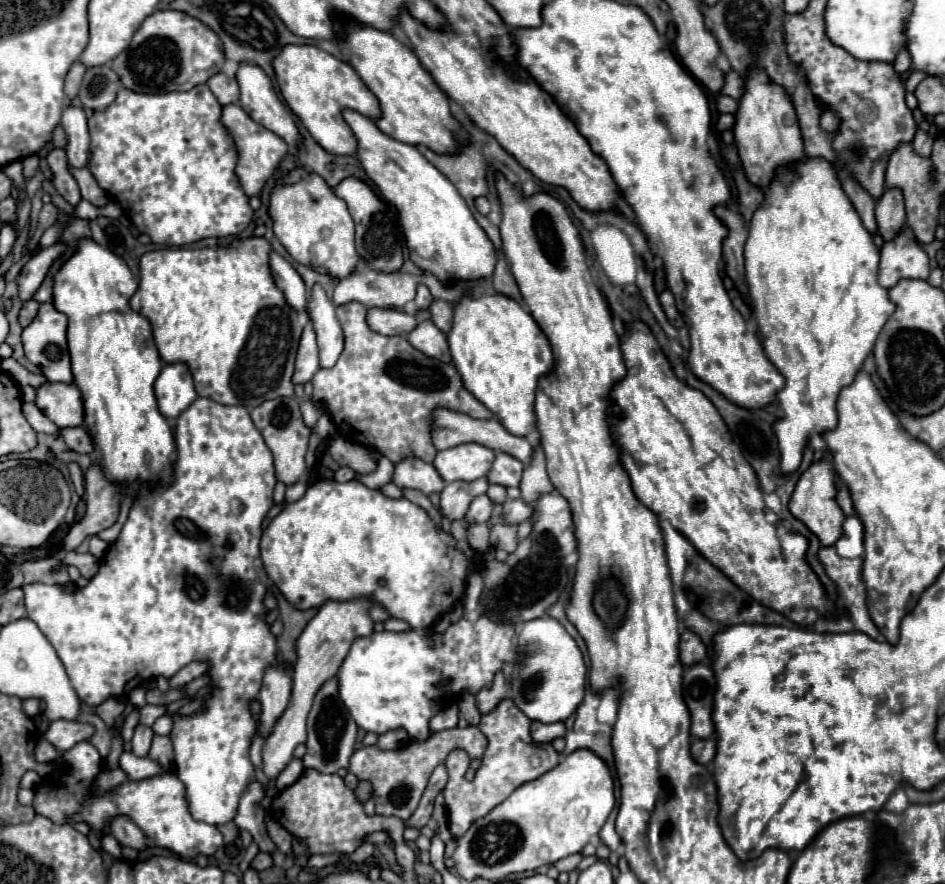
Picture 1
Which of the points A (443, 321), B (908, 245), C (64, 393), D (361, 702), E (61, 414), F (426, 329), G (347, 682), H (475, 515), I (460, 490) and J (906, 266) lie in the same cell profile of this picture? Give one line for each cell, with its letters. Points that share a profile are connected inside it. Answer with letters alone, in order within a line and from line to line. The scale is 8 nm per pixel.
A
B J
C E
D G
F
H
I

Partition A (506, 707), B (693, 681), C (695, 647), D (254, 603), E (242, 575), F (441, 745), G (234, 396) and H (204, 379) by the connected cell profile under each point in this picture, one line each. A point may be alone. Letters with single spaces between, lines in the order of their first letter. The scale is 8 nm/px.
A
B
C
D E
F
G H

